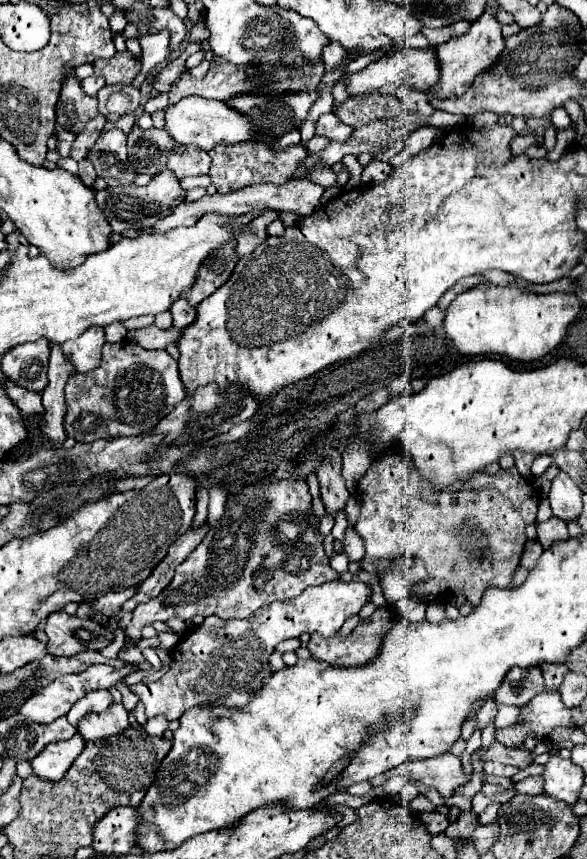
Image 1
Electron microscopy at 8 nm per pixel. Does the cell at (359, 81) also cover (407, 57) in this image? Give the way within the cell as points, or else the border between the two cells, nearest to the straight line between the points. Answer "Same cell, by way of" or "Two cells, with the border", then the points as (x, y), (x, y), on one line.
Same cell, by way of (390, 72)

